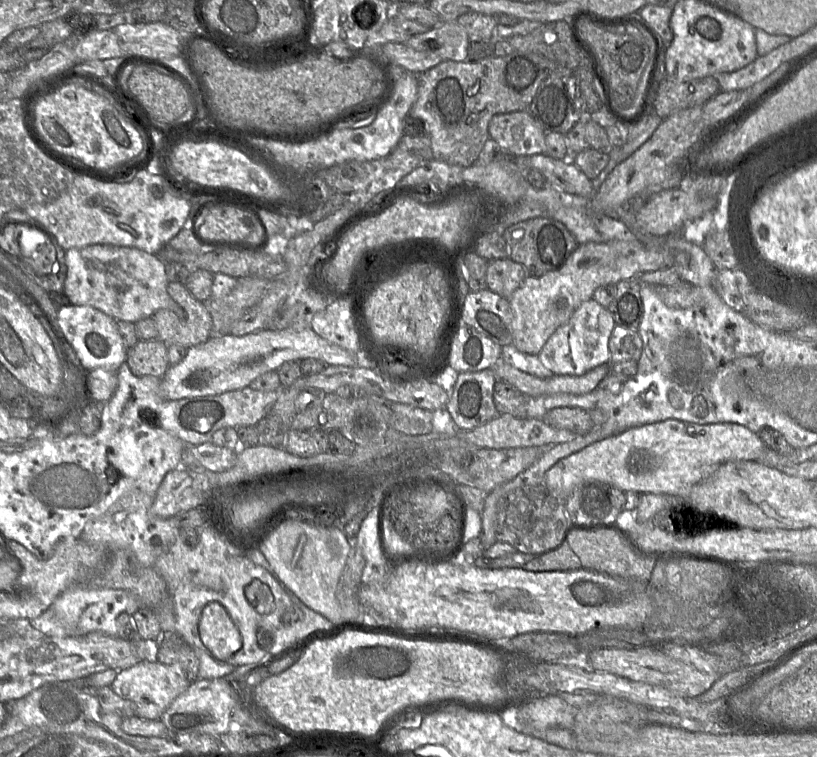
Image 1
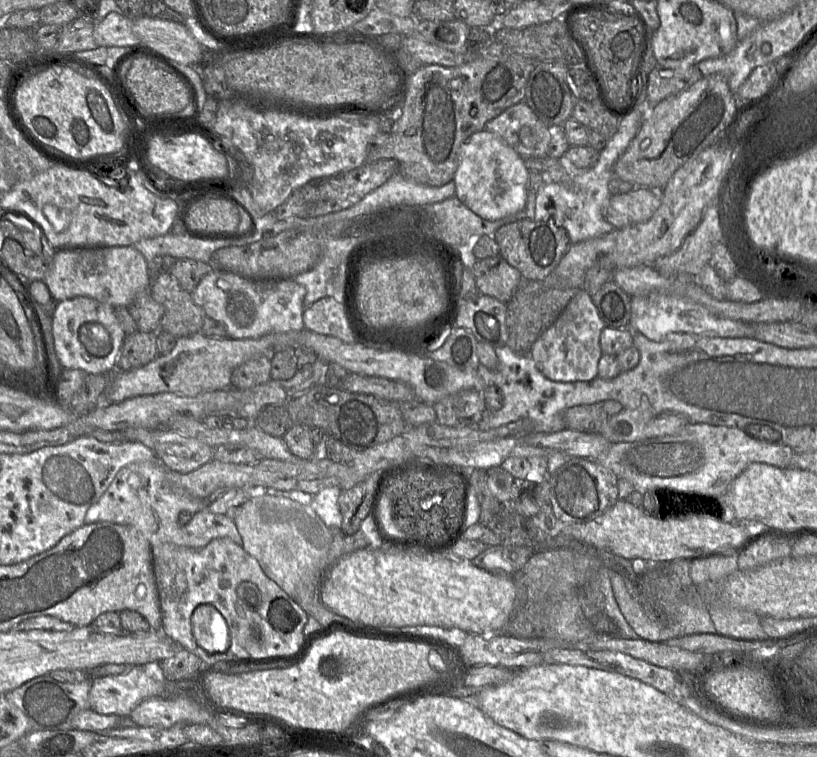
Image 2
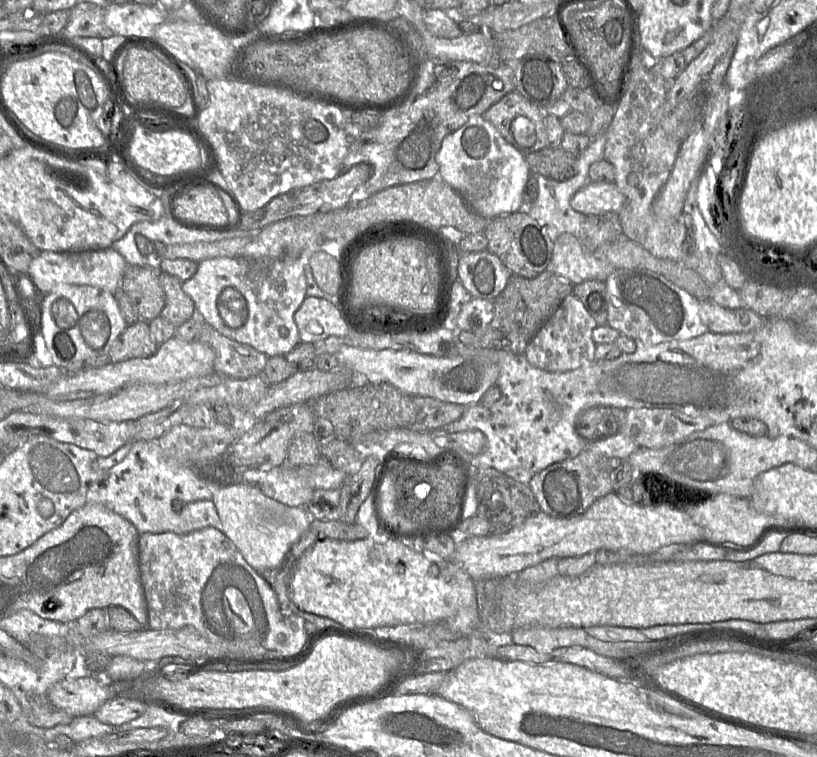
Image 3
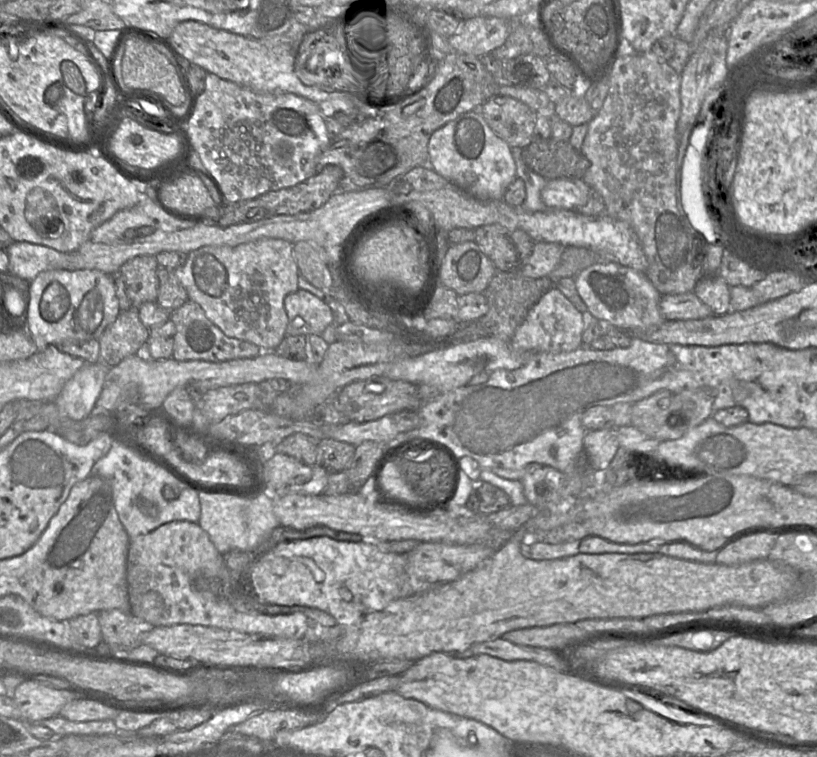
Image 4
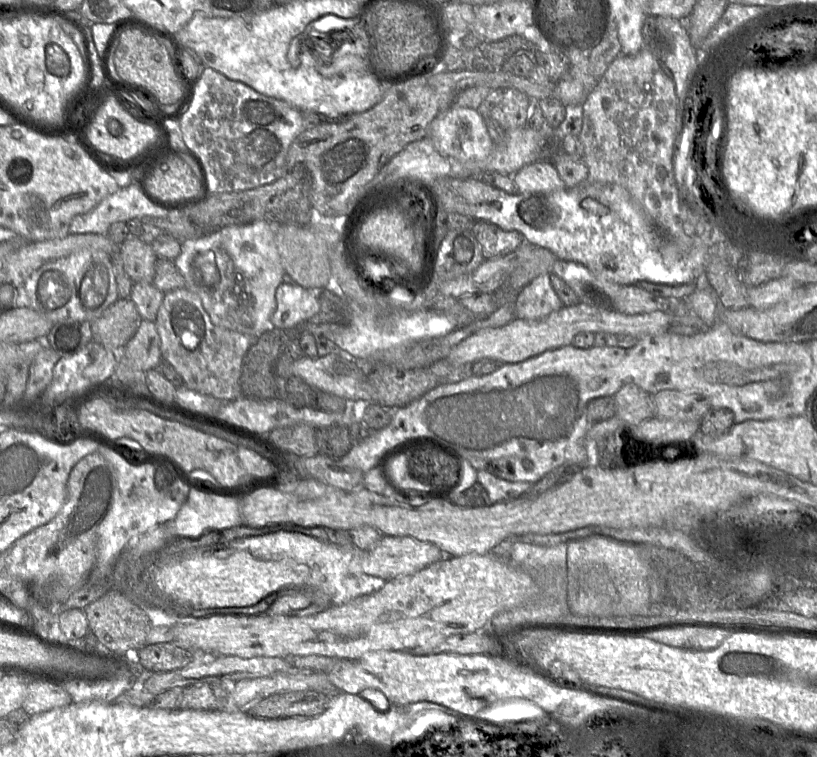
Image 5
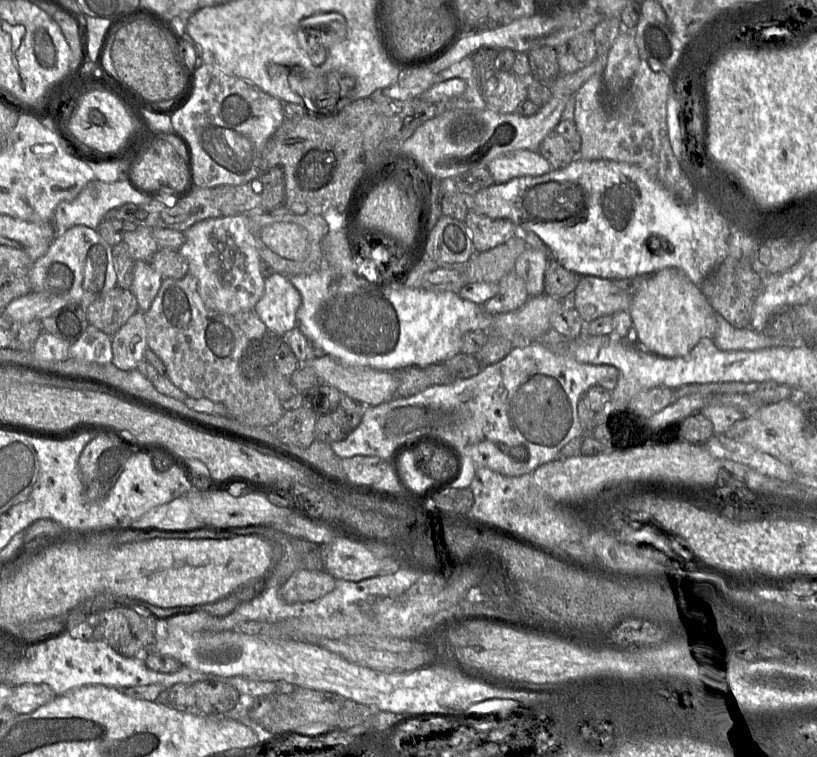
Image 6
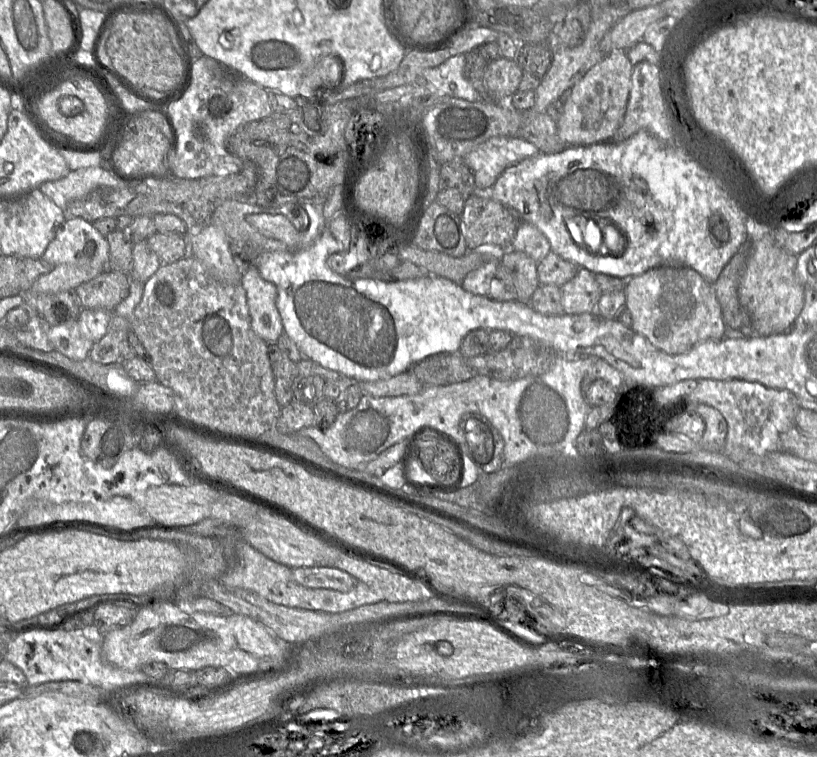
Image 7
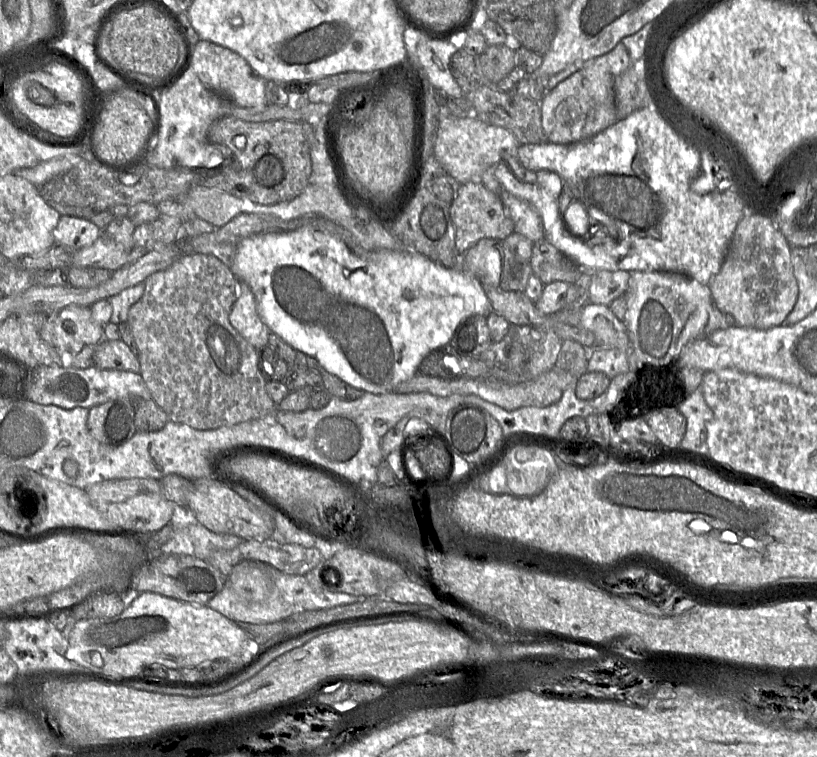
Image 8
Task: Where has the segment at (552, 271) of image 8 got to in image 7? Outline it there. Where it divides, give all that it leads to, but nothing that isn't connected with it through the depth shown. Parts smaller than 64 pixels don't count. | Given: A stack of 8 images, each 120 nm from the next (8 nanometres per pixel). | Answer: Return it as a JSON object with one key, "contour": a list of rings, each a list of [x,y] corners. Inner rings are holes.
{"contour":[[[550,252],[537,263],[537,275],[540,285],[561,287],[575,277],[578,267]]]}

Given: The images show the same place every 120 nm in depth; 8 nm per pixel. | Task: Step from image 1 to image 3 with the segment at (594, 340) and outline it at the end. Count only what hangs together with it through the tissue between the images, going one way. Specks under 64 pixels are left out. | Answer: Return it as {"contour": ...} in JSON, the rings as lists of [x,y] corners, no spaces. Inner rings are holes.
{"contour":[[[572,293],[567,295],[553,315],[538,330],[528,343],[524,355],[531,365],[548,372],[565,372],[588,365],[595,360],[596,343],[592,339],[593,329],[597,326],[594,318],[588,313],[583,303]]]}

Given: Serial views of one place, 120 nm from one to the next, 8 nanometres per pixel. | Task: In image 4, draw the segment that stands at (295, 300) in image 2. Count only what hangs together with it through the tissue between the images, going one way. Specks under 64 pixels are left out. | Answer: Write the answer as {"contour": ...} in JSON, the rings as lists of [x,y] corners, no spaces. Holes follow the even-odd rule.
{"contour":[[[260,239],[230,246],[204,246],[187,254],[184,265],[174,275],[190,300],[197,303],[207,318],[226,336],[250,342],[263,351],[274,351],[286,336],[288,316],[284,307],[287,295],[299,290],[299,268],[293,256],[293,244],[282,239]]]}

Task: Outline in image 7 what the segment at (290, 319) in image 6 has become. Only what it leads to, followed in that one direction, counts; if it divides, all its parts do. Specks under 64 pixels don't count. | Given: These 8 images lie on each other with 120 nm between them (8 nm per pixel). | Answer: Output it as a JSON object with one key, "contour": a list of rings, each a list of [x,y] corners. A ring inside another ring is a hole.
{"contour":[[[245,261],[241,285],[245,289],[254,332],[268,344],[276,343],[284,333],[276,305],[277,288],[264,280],[255,263]]]}

